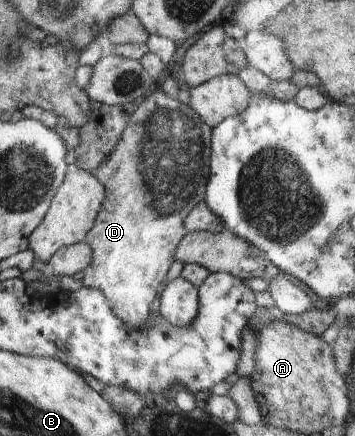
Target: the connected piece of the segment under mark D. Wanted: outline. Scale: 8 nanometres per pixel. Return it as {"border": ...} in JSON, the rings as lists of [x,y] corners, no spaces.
{"border":[[[157,83],[147,97],[136,104],[136,109],[133,115],[131,115],[129,123],[127,123],[125,129],[121,131],[117,148],[109,155],[109,158],[105,159],[96,169],[94,177],[105,189],[105,200],[102,202],[99,213],[97,213],[93,228],[85,237],[85,242],[92,250],[92,260],[89,265],[87,265],[87,269],[83,271],[83,286],[97,289],[103,293],[115,317],[125,323],[125,329],[143,331],[145,325],[147,325],[152,303],[157,297],[157,289],[159,289],[161,283],[165,281],[167,272],[175,260],[175,249],[177,249],[179,241],[188,233],[183,225],[185,217],[189,216],[193,205],[196,205],[205,198],[205,187],[207,187],[210,177],[211,145],[212,129],[203,123],[201,117],[198,117],[197,113],[194,113],[189,105],[184,105],[178,99],[173,99],[173,97],[166,95],[161,90],[160,84]]]}

